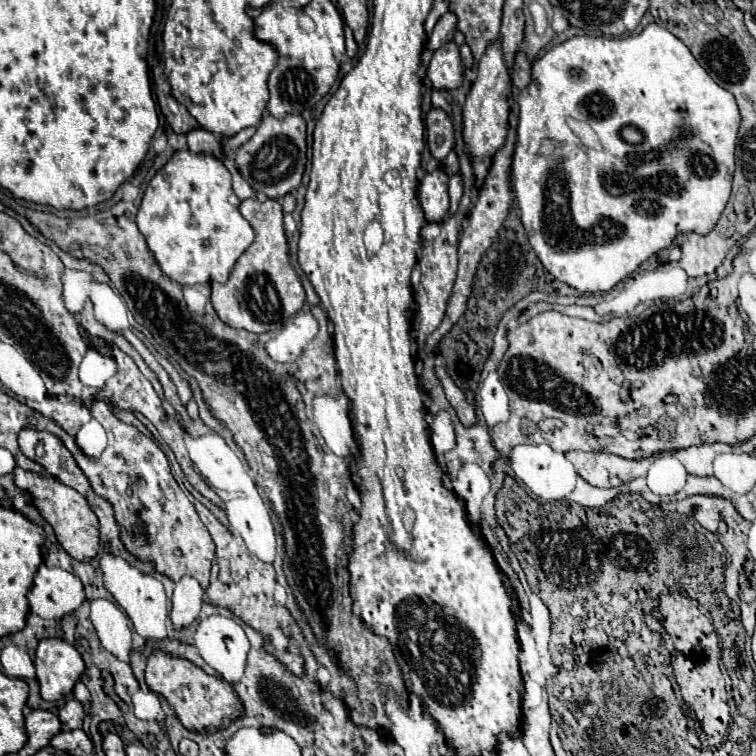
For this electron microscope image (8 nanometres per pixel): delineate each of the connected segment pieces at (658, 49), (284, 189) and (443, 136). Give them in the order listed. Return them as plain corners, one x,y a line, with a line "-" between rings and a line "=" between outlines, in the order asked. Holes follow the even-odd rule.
650,23
644,27
644,31
628,37
590,37
590,35
578,35
572,37
550,51
546,51
540,59
532,65
532,83
524,87
518,95
518,141
516,151
512,157
512,187
520,209
520,221
526,229
528,241
546,267
548,273
552,273
558,281
568,283
570,287
578,289
580,293
602,293
610,291
616,283
620,283
624,277
634,273
648,257
658,253
660,249
668,247
678,233
690,233
696,231
698,235
706,235
712,231
712,227
718,223
730,191
732,191
732,173
734,173
734,147
740,127
740,113
738,105
732,93
722,89
706,71
704,67
692,57
690,49
674,37
668,29
-
568,119
574,121
588,121
592,131
598,137
598,143
594,147
588,147
580,141
578,135
572,133
-
546,137
560,139
564,145
562,149
556,149
550,159
538,157
540,141
=
264,115
254,137
236,151
234,161
250,187
254,191
262,191
270,199
284,197
298,189
306,165
306,123
302,115
286,115
282,119
=
432,109
426,115
426,135
432,157
436,161
442,161
454,147
452,119
442,109

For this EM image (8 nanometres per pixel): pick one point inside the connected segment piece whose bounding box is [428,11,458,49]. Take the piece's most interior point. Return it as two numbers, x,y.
443,31

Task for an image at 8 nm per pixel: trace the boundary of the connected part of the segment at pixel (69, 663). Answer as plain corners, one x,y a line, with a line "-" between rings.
58,637
40,641
34,667
38,673
40,695
46,701
60,701
68,697
84,673
82,655

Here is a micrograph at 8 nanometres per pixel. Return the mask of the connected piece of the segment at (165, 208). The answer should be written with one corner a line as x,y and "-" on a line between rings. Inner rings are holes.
176,151
172,159
148,183
136,221
138,221
138,229
148,241
150,251
160,263
164,275
168,275
170,279
182,285
196,285
196,283
208,283
208,281
224,283
236,259
254,241
254,229
242,217
238,203
234,201
230,171
218,157
210,153
-
202,239
210,239
210,247
202,247

